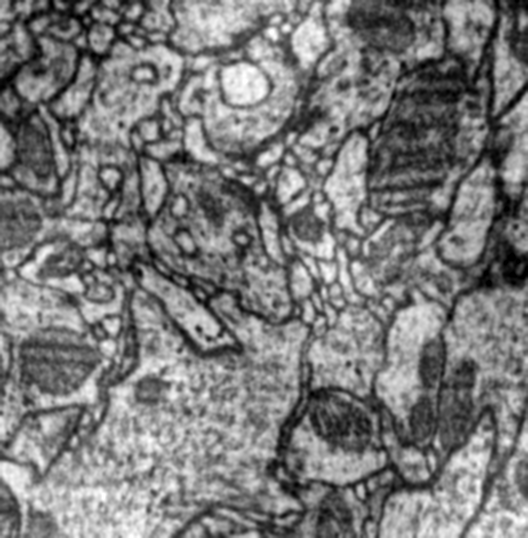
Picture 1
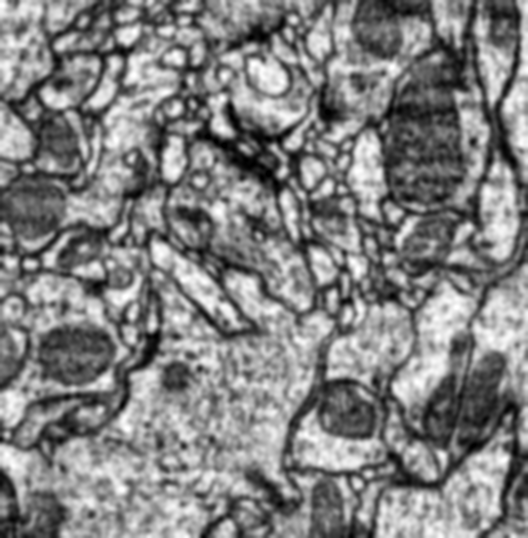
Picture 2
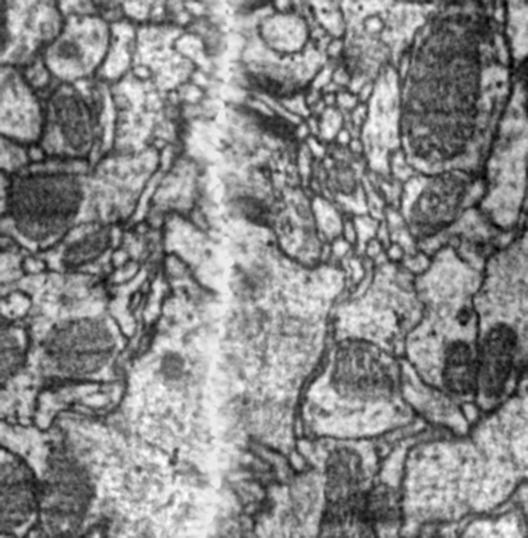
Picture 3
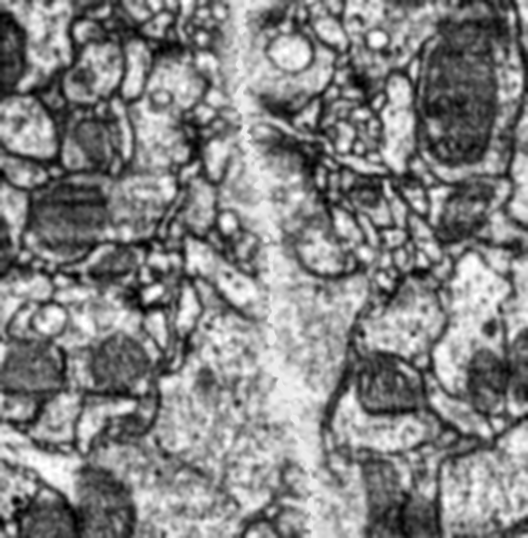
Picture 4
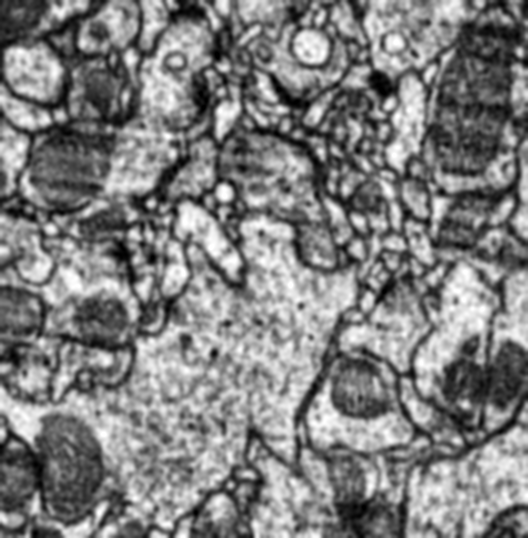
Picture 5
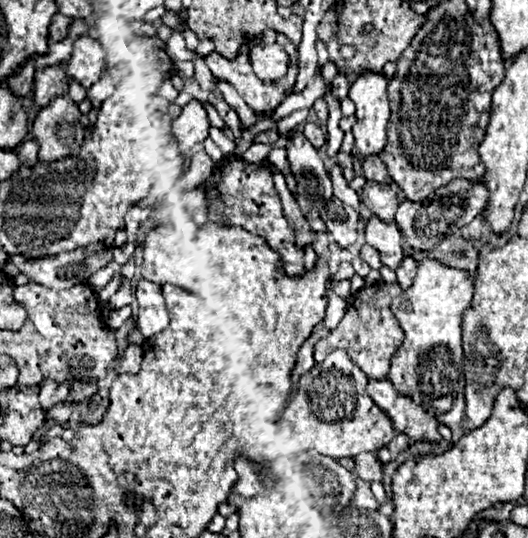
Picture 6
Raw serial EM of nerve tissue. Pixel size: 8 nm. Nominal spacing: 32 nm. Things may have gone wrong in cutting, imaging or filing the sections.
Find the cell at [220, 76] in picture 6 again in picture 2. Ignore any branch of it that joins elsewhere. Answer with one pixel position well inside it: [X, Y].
[254, 112]

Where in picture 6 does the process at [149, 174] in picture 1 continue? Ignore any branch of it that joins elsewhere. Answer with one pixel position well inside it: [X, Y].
[191, 129]

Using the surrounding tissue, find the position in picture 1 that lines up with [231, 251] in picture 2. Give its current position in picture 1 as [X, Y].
[215, 272]

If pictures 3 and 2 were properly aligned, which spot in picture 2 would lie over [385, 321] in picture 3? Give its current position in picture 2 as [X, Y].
[372, 357]

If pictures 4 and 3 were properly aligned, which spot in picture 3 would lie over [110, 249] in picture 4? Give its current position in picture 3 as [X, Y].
[84, 233]

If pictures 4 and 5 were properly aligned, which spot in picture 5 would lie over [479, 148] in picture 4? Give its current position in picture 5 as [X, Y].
[484, 164]

